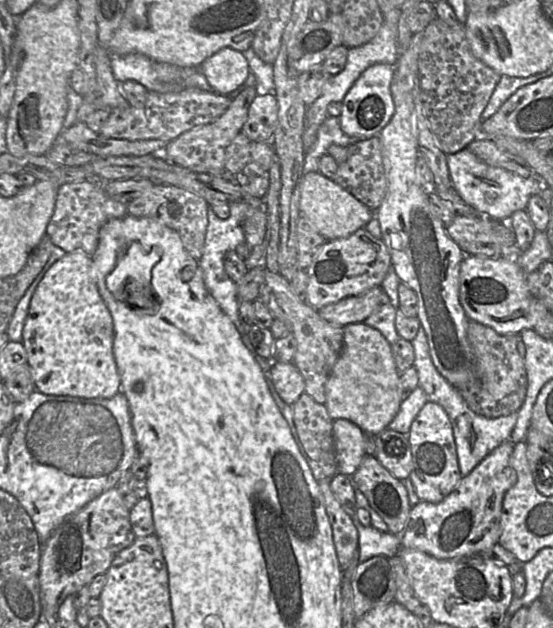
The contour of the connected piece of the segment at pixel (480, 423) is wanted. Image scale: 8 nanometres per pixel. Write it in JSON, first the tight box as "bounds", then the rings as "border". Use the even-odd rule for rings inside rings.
{"bounds":[411,327,517,476],"border":[[[420,327],[411,341],[414,349],[414,363],[418,374],[418,386],[421,387],[429,402],[442,406],[448,414],[454,433],[461,475],[467,476],[495,448],[510,439],[517,421],[517,412],[496,418],[488,418],[475,413],[465,402],[459,390],[452,386],[436,369],[429,351],[427,336]]]}

